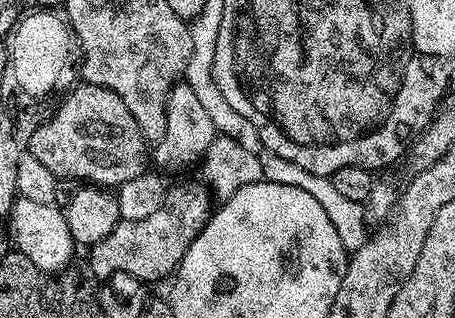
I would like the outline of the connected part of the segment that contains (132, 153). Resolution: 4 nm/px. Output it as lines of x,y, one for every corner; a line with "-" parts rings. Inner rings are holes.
86,84
76,85
59,103
59,109
39,125
37,132
33,132
29,152
60,179
83,178
79,180
103,188
118,188
123,182
141,176
149,166
149,143
143,137
141,128
137,128
137,120
133,120
129,108
122,103
121,96
109,88

